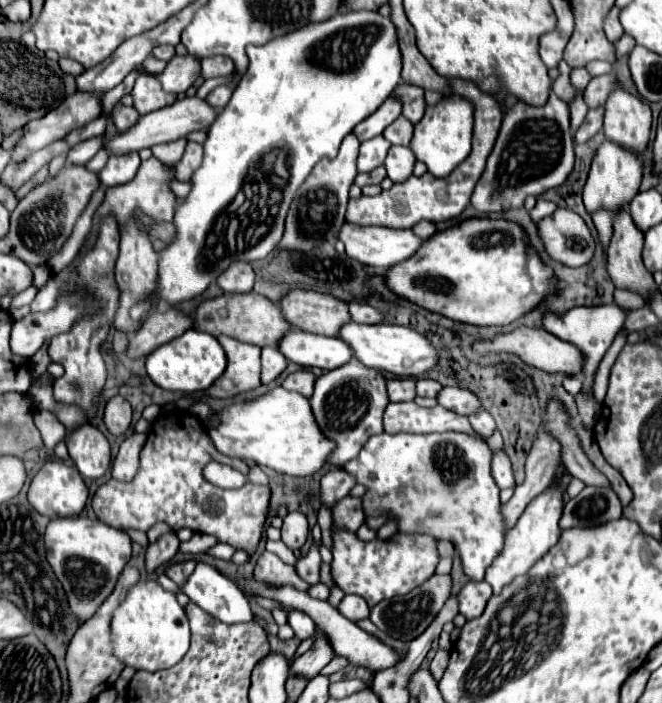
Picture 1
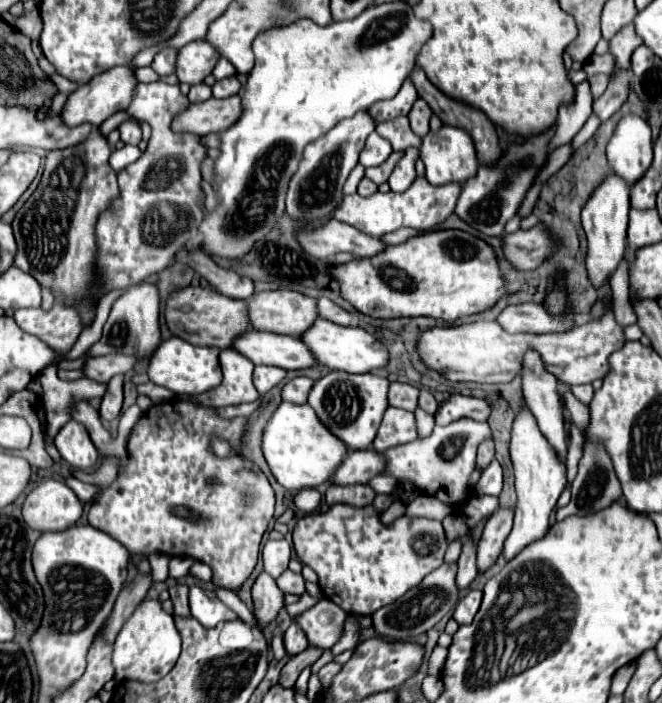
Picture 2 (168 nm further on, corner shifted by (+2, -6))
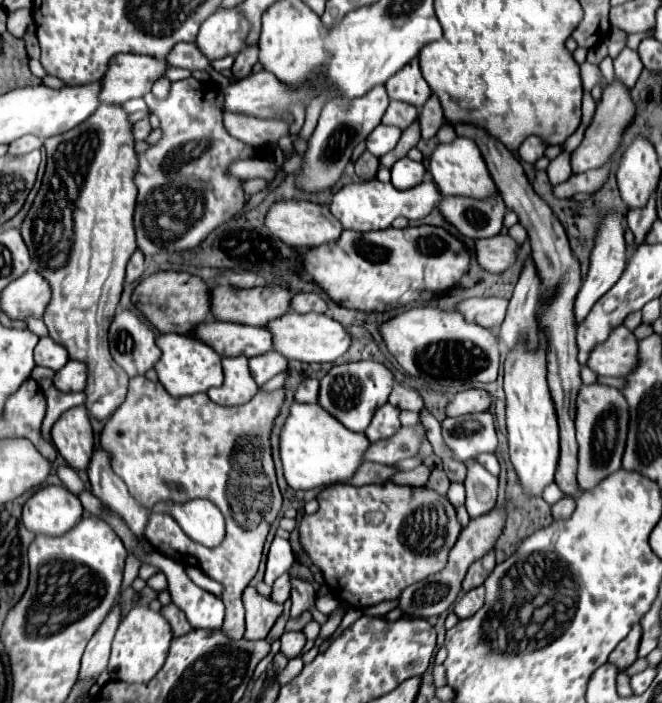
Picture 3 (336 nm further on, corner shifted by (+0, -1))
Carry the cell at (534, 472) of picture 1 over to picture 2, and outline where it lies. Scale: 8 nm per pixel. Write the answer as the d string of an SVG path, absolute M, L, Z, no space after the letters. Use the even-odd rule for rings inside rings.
M497 509L485 523L485 529L483 529L483 537L479 541L479 547L477 547L477 567L479 571L485 571L487 567L491 567L497 557L501 555L501 549L503 549L503 543L513 527L513 515L515 515L515 509Z

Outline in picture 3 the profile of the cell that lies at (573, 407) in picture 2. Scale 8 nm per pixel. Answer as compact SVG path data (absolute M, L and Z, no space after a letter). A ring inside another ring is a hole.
M597 382L583 384L577 396L575 428L579 442L577 482L581 492L585 492L621 468L621 456L627 440L627 400L613 386Z

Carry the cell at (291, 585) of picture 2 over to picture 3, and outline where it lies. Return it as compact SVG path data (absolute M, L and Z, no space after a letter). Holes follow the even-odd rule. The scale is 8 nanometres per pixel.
M283 574L281 578L277 578L275 580L275 584L273 584L273 590L271 590L271 600L273 602L279 602L279 604L283 604L287 598L289 598L289 588L291 588L291 584L289 584L289 576L287 574Z

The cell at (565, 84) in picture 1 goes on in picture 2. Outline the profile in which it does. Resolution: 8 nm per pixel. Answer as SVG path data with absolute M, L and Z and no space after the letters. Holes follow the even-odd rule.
M589 81L577 83L573 101L559 107L557 133L555 133L555 139L551 139L553 149L569 143L581 131L581 127L585 125L585 121L591 115L591 103L593 103L593 95L591 95Z

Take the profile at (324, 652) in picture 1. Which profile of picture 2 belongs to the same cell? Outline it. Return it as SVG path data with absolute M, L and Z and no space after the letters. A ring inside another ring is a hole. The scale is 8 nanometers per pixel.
M321 599L315 607L295 617L293 621L301 625L311 647L325 651L325 649L331 649L341 639L345 619L347 619L347 613L341 611L341 607L337 607L329 599Z

